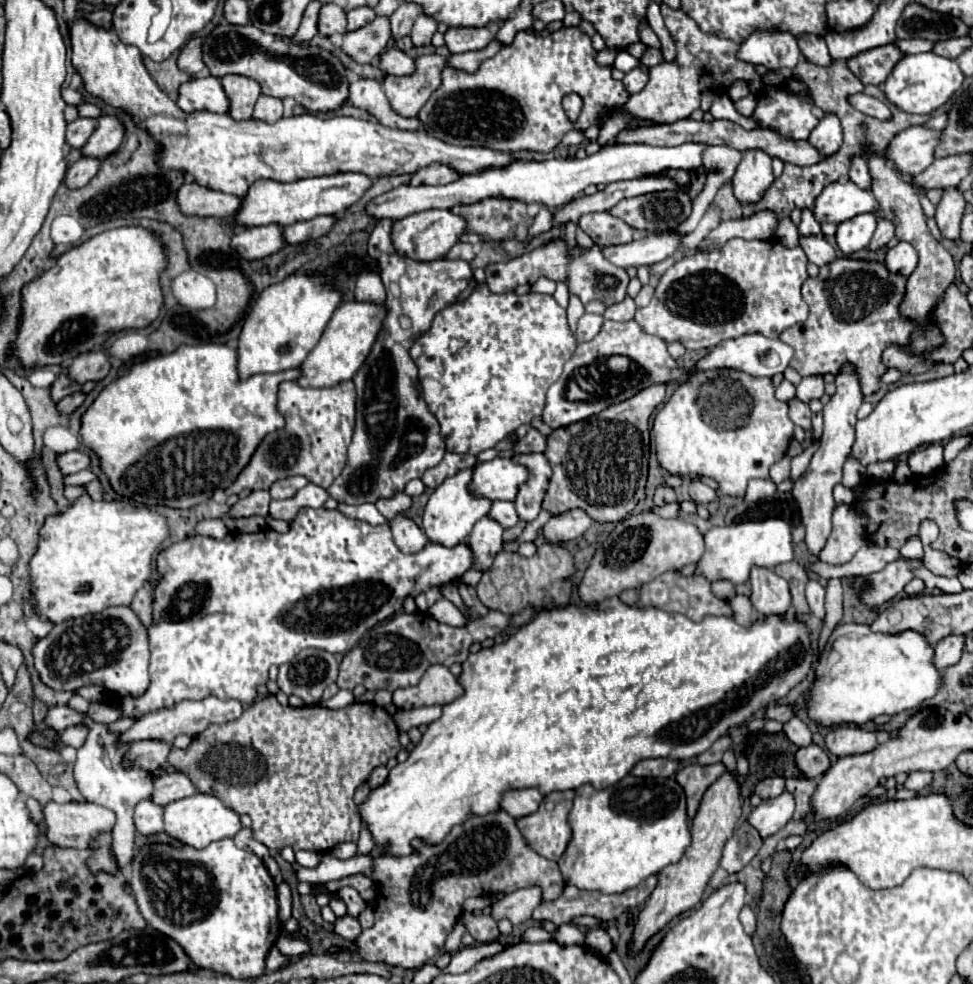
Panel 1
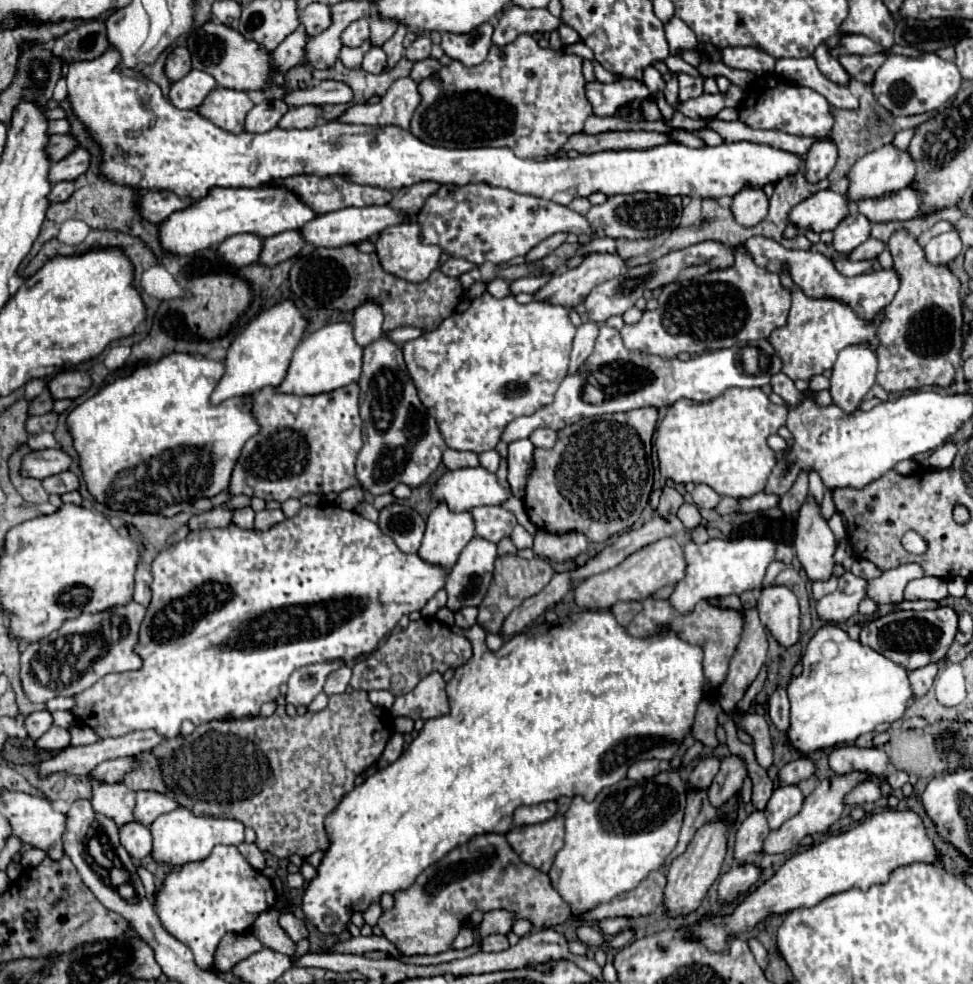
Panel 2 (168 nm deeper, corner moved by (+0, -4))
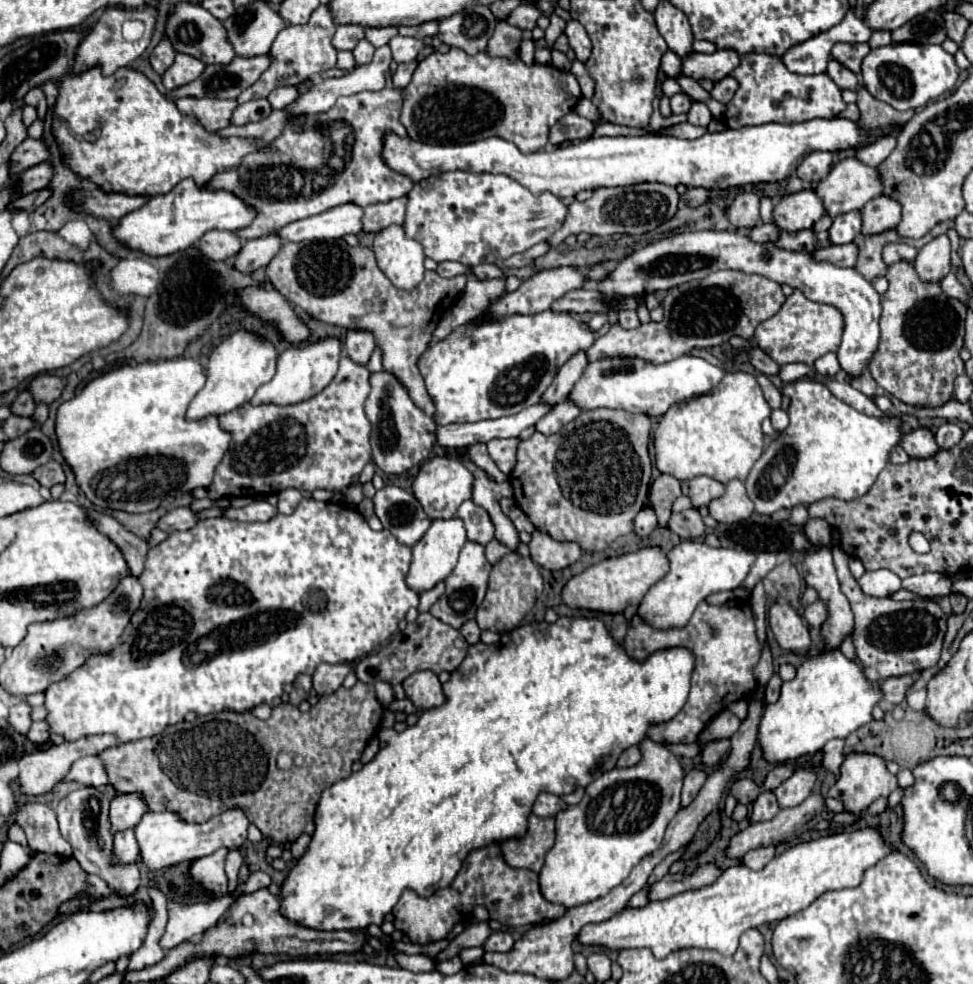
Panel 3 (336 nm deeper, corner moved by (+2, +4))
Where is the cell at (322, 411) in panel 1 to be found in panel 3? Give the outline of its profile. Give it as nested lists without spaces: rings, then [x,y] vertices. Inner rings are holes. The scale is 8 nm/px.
[[[349,356],[341,358],[339,372],[331,384],[317,396],[297,402],[297,404],[257,404],[245,402],[243,406],[221,416],[221,426],[233,434],[233,442],[217,466],[217,474],[211,486],[197,488],[195,498],[237,498],[237,496],[269,496],[279,494],[285,488],[297,488],[301,492],[325,488],[343,492],[351,486],[353,478],[361,474],[369,458],[369,420],[363,412],[363,402],[369,394],[369,370],[353,362]]]

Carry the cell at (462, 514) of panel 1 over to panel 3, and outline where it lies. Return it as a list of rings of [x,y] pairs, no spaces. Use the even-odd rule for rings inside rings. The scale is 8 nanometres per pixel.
[[[449,518],[449,520],[433,520],[429,530],[423,534],[423,538],[413,546],[413,560],[411,560],[411,570],[409,570],[409,588],[417,590],[417,592],[423,592],[423,590],[429,590],[433,588],[437,582],[445,580],[455,564],[457,564],[457,556],[463,548],[463,544],[467,542],[467,532],[465,532],[465,526],[463,526],[463,520],[461,518]]]

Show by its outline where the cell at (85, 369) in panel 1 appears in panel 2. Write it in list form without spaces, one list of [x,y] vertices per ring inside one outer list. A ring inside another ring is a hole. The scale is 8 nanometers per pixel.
[[[61,372],[57,376],[53,376],[47,384],[47,390],[51,392],[53,400],[63,400],[63,398],[77,398],[83,392],[87,392],[87,388],[91,386],[91,378],[87,374],[81,372]]]

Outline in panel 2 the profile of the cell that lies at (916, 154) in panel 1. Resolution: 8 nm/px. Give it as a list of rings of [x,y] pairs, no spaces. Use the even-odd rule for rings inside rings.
[[[885,144],[883,148],[871,152],[871,154],[865,154],[849,170],[849,174],[847,174],[849,190],[845,192],[845,198],[849,200],[849,204],[857,204],[859,200],[867,200],[867,198],[881,198],[883,194],[891,194],[891,192],[901,190],[903,186],[909,186],[913,176],[915,176],[913,158],[907,152],[897,150],[893,144]]]

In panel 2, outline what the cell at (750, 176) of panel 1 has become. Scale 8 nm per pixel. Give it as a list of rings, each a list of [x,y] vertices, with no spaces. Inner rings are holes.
[[[745,188],[733,196],[731,212],[741,226],[755,226],[767,216],[769,200],[763,190]]]

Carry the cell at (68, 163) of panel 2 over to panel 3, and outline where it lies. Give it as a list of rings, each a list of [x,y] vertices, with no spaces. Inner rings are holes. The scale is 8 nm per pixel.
[[[41,162],[37,166],[31,166],[21,174],[21,186],[25,186],[25,194],[49,186],[51,180],[53,180],[51,162]]]

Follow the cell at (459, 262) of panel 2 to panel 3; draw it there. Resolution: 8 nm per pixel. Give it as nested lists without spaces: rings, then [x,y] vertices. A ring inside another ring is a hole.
[[[441,262],[437,266],[437,274],[441,274],[443,278],[453,278],[457,274],[465,274],[467,266],[461,264],[461,262]]]

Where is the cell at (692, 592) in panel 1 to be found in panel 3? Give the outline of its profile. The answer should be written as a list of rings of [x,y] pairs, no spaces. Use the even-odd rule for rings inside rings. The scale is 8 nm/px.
[[[729,600],[723,606],[711,606],[707,602],[701,602],[687,626],[669,630],[647,626],[647,622],[639,614],[635,614],[629,622],[629,630],[625,636],[625,650],[629,650],[629,656],[645,658],[645,654],[659,650],[661,646],[689,646],[689,650],[693,650],[695,654],[695,670],[689,700],[677,714],[677,718],[665,722],[665,726],[653,726],[653,730],[649,730],[649,738],[657,744],[695,742],[699,732],[713,716],[725,710],[731,702],[747,698],[749,692],[757,686],[753,668],[761,656],[761,646],[755,636],[753,612],[747,600],[745,604],[741,600]]]

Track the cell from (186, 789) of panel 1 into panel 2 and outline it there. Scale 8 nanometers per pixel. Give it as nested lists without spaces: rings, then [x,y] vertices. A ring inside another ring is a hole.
[[[137,792],[137,804],[135,804],[135,822],[143,822],[143,826],[149,826],[157,816],[167,814],[177,808],[177,802],[171,800],[165,794],[159,792]]]

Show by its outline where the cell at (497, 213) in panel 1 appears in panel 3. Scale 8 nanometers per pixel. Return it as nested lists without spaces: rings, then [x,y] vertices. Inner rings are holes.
[[[455,170],[449,174],[439,174],[437,178],[425,178],[413,186],[413,190],[409,192],[403,228],[405,234],[417,240],[425,248],[425,254],[435,262],[457,260],[465,266],[477,266],[483,262],[497,262],[499,258],[505,260],[517,252],[525,252],[537,242],[551,238],[551,234],[555,234],[563,226],[567,212],[567,206],[557,196],[549,192],[531,194],[525,186],[509,176]]]

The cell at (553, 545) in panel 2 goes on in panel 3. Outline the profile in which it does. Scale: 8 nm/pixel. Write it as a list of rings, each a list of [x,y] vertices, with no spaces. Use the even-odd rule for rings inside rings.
[[[535,530],[529,542],[531,558],[549,570],[561,570],[581,558],[581,546],[577,542],[557,542],[549,534]]]

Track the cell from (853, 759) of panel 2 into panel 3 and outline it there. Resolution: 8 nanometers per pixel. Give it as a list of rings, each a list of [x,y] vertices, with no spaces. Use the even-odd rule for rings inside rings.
[[[851,752],[845,756],[845,760],[841,764],[841,776],[835,782],[835,786],[829,790],[829,796],[843,800],[845,810],[849,810],[853,814],[861,814],[861,810],[865,810],[873,800],[877,800],[879,796],[889,796],[895,788],[897,788],[897,776],[887,772],[885,758],[881,758],[877,754]]]

